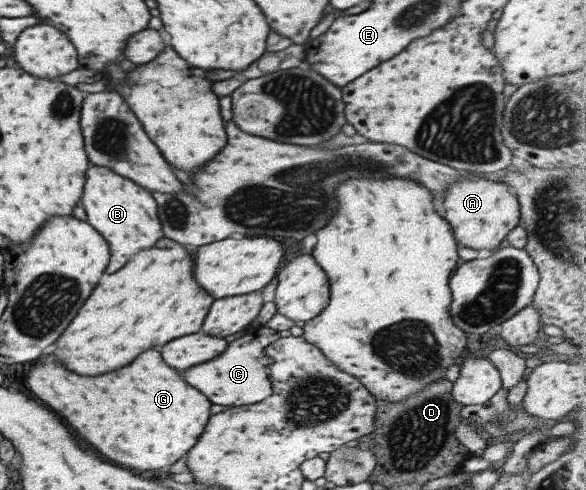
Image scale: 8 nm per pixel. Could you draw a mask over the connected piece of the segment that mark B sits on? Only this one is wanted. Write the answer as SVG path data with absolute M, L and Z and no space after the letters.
M87 167L79 205L85 211L85 221L107 242L110 256L105 273L115 273L131 255L155 247L155 241L163 237L157 219L157 205L150 191L107 167Z

